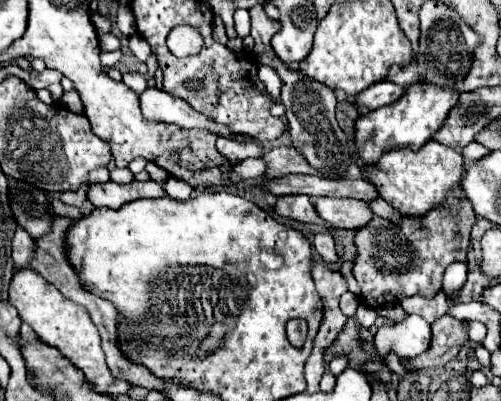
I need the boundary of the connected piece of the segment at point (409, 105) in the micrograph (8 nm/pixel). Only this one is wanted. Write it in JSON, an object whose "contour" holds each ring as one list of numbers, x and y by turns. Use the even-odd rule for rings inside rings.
{"contour":[[412,84,394,104,362,114,356,120,356,148,364,164,376,164,378,158,392,148,422,148,444,124,448,112,458,104,458,96,456,86]]}

